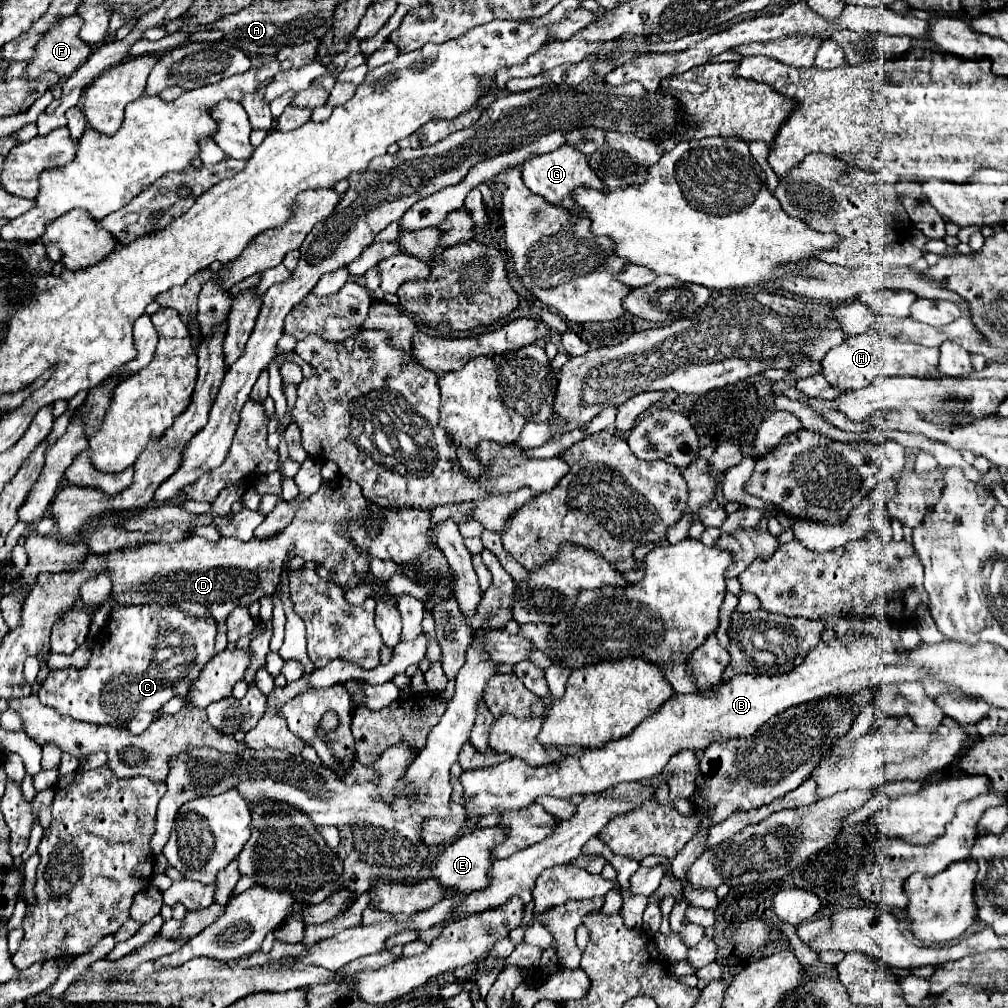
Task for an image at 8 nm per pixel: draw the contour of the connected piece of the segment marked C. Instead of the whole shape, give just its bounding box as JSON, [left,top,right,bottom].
[38,604,217,726]

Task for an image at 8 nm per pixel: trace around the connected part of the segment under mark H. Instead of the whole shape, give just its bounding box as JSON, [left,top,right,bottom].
[821,330,939,390]

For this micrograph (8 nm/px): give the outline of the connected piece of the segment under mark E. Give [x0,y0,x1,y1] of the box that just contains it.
[433,826,505,890]

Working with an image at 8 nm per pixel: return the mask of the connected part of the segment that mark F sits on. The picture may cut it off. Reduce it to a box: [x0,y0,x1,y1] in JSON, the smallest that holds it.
[27,16,93,80]

